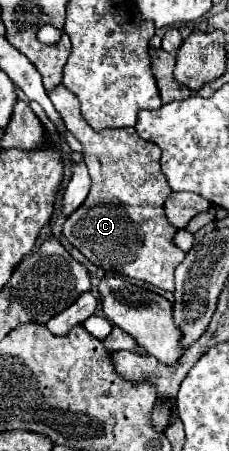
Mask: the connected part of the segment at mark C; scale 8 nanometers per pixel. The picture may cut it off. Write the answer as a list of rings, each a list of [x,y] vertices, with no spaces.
[[[57,85],[57,89],[47,95],[67,131],[81,141],[91,175],[87,201],[67,217],[63,235],[91,263],[105,271],[151,283],[163,291],[173,291],[173,271],[185,259],[185,253],[173,243],[177,229],[167,221],[163,211],[163,203],[171,195],[171,189],[161,173],[161,149],[155,143],[141,139],[135,127],[93,131],[81,115],[77,97],[65,89],[65,85]]]

